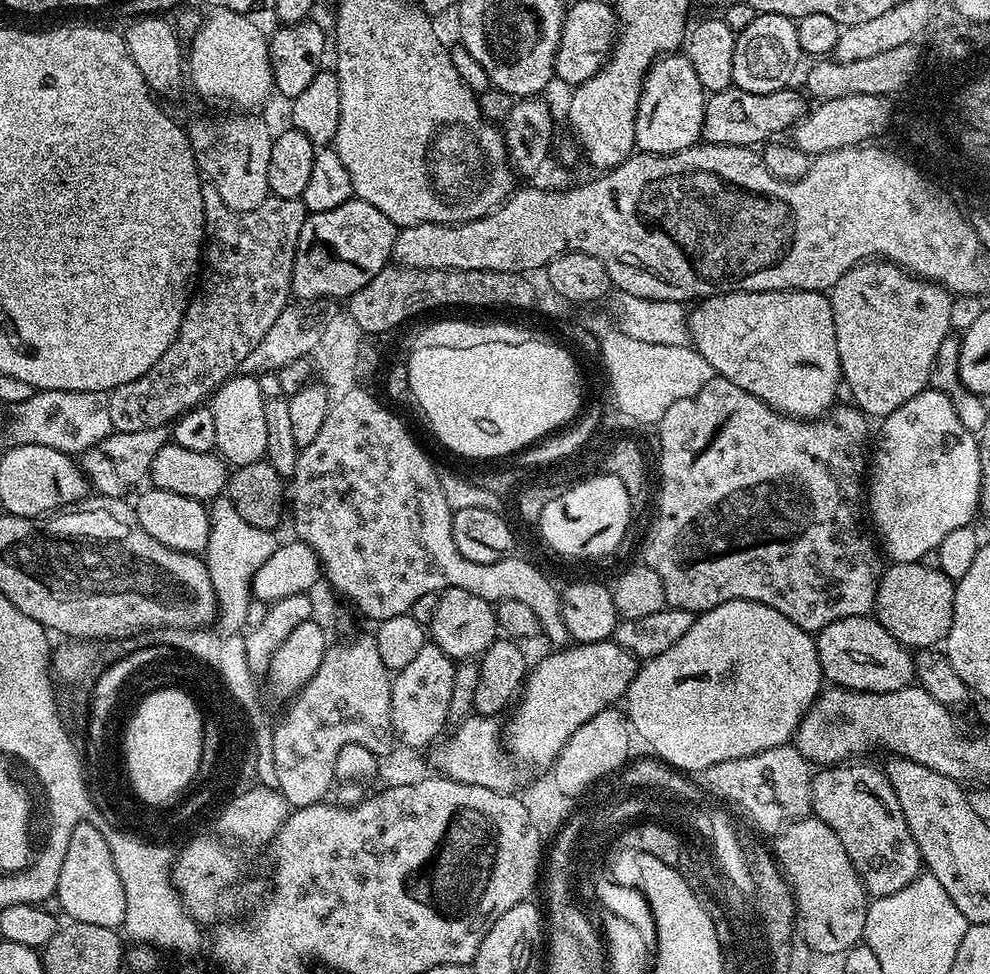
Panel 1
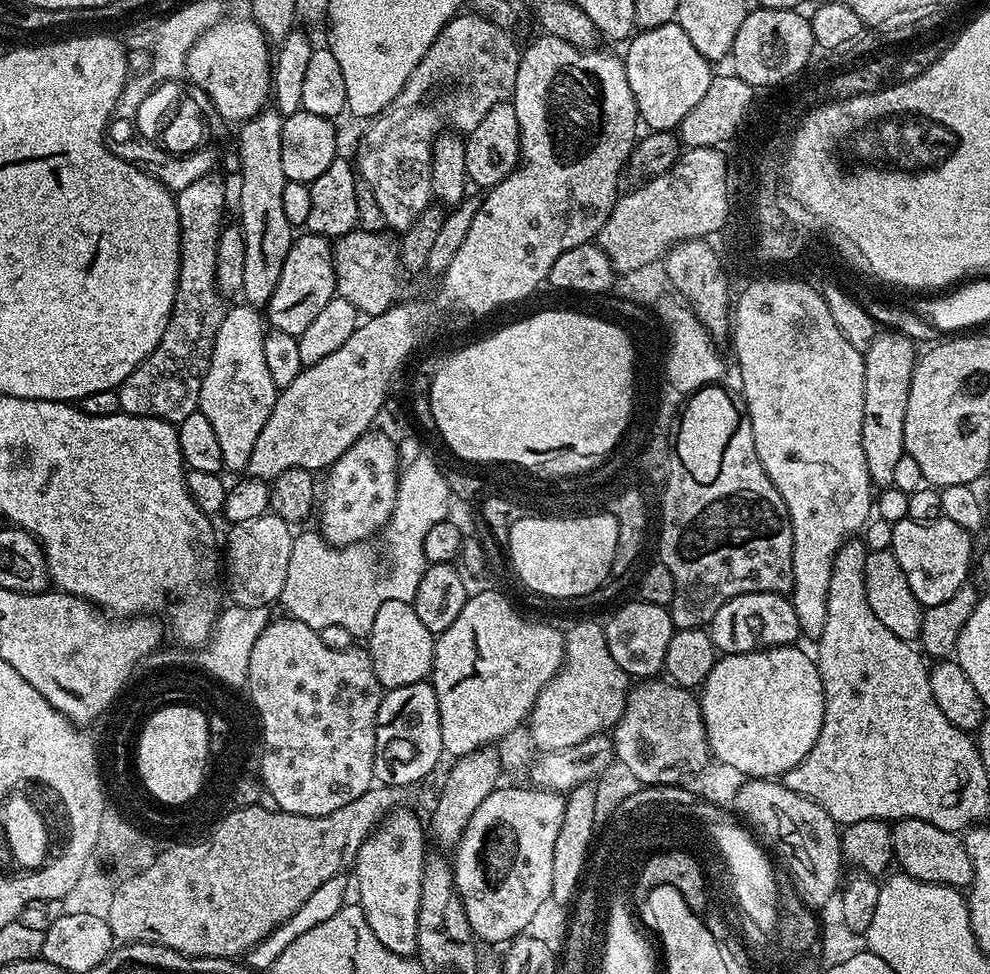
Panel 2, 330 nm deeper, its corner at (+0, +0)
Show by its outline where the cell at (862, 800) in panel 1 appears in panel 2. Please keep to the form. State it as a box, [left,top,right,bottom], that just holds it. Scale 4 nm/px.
[891,820,974,889]

